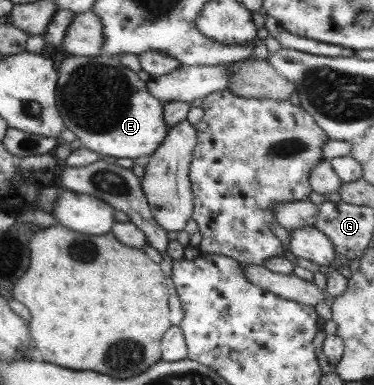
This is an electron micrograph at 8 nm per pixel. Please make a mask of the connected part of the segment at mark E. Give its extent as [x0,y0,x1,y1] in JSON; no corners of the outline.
[55,51,168,162]

